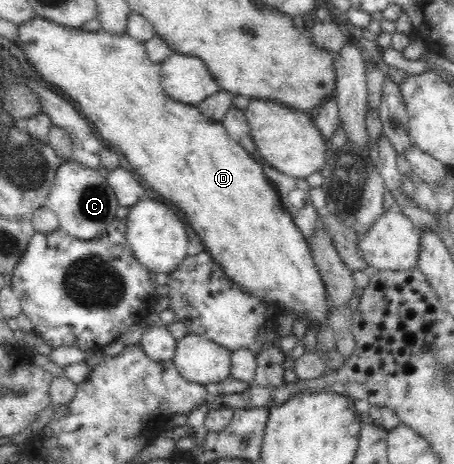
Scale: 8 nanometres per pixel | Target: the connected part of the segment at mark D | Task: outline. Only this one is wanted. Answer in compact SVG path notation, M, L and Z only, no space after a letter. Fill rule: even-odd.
M36 16L27 22L22 22L17 25L18 38L17 40L22 53L24 53L28 63L36 72L38 77L42 77L42 81L50 83L52 87L56 87L58 91L66 93L72 101L76 101L82 109L82 113L96 125L97 135L102 137L103 141L108 141L110 145L114 145L124 157L128 159L134 171L138 175L144 177L144 181L162 197L170 199L178 209L182 209L182 213L186 215L186 221L190 223L190 227L194 229L196 234L200 236L200 241L205 246L205 251L211 255L222 270L227 274L227 277L237 285L242 286L248 294L254 295L269 304L280 305L299 314L298 319L302 319L307 323L308 320L317 320L317 323L326 322L330 315L330 308L326 302L326 291L324 284L320 280L318 270L312 262L312 253L308 244L304 242L304 237L300 235L296 226L292 223L290 214L283 208L279 195L275 192L275 187L264 177L262 168L256 163L256 160L248 155L244 148L236 143L234 139L230 139L222 122L209 118L204 115L198 106L193 106L187 103L180 103L172 99L164 90L159 78L160 64L154 63L148 56L145 50L145 43L138 42L129 37L126 33L113 33L112 31L100 28L97 31L86 31L83 28L71 28L48 21L43 17Z

